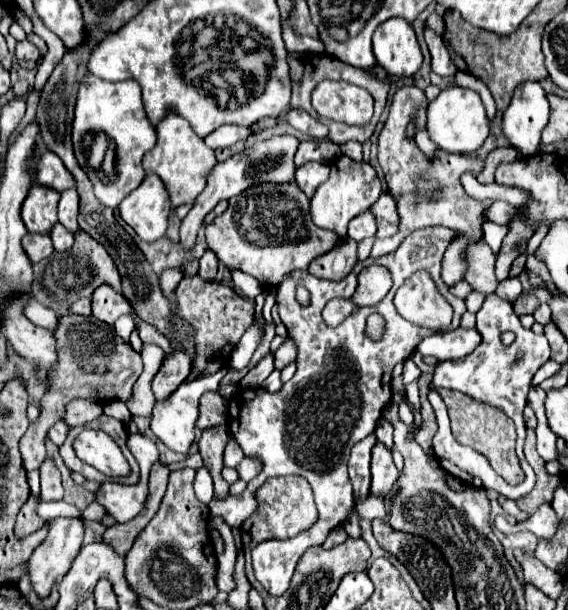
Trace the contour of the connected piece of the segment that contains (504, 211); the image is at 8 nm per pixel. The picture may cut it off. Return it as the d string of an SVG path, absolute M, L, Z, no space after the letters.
M498 200L498 202L492 202L492 206L486 208L484 218L486 218L488 222L498 222L498 224L506 226L508 220L512 218L512 212L514 212L514 206L510 206L510 204L504 202L504 200Z

